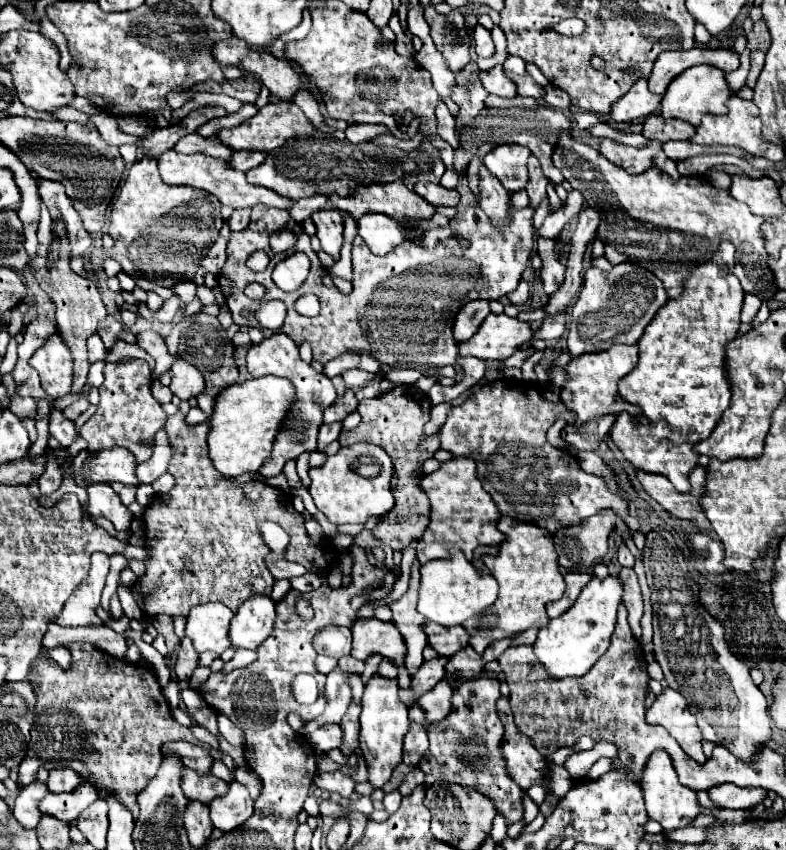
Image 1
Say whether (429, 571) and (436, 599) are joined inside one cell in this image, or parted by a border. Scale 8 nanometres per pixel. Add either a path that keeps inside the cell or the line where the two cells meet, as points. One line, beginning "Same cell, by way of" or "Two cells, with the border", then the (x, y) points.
Same cell, by way of (431, 584)

